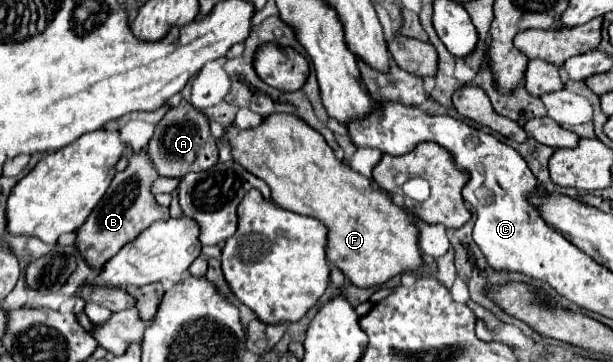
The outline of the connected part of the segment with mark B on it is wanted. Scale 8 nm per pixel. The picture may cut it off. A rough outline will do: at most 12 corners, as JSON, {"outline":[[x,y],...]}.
{"outline":[[132,153],[76,249],[94,271],[150,223],[170,217],[150,193],[158,173]]}

